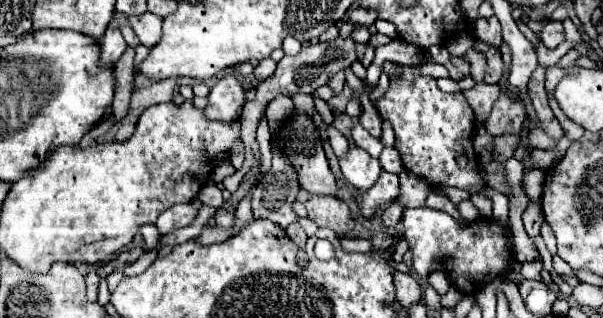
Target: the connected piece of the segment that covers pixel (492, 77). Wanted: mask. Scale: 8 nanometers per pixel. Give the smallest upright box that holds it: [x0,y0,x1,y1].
[472,40,504,84]

